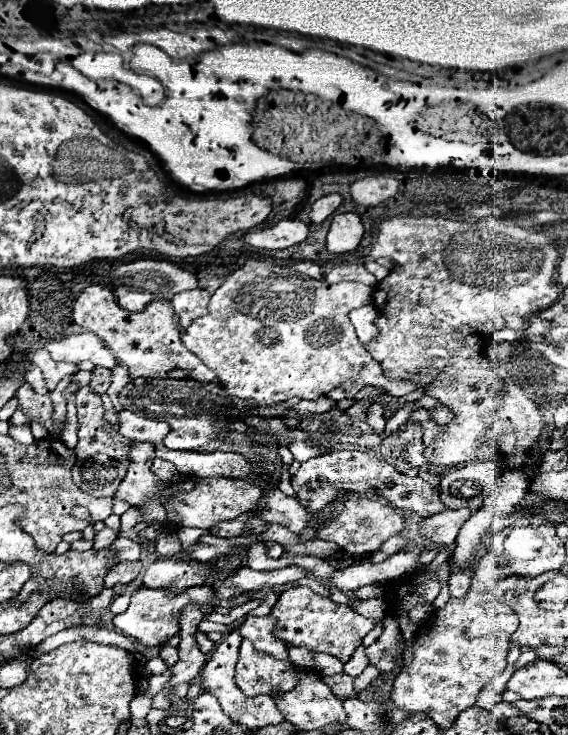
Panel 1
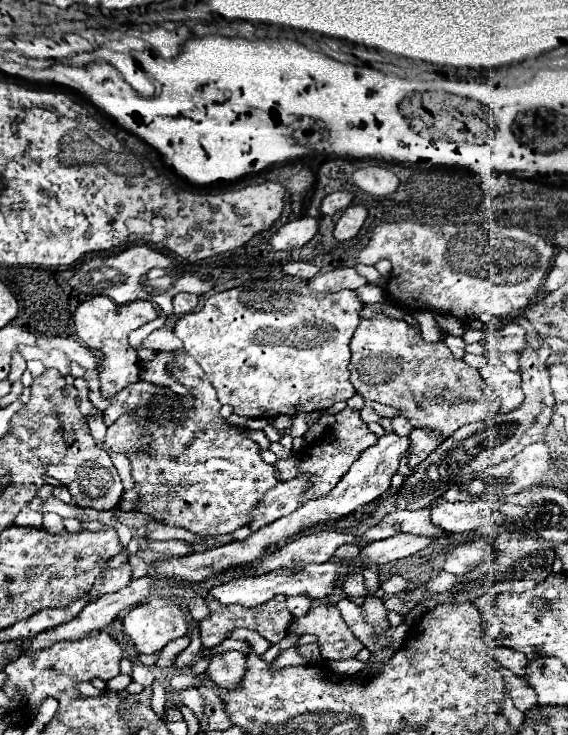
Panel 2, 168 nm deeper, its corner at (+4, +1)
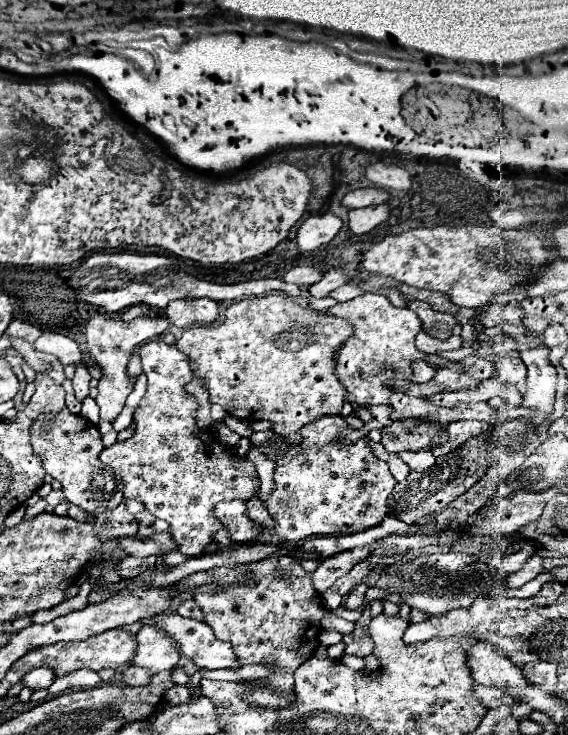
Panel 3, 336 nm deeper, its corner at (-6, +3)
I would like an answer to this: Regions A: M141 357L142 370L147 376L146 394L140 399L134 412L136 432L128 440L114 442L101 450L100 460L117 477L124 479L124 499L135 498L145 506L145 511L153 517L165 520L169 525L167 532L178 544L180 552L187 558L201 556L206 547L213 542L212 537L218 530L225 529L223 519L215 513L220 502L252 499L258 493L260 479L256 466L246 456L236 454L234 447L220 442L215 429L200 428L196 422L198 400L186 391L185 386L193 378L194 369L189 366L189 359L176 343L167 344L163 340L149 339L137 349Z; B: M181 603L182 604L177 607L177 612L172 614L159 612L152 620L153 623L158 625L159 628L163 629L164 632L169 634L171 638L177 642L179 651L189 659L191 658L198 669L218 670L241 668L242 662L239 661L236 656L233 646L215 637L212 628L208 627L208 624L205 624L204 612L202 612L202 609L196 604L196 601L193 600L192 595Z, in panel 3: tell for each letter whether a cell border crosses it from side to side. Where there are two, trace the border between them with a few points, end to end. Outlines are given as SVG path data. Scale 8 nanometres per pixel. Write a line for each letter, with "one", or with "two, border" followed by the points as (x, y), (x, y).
A: one
B: two, border (176, 613), (190, 618), (204, 622)

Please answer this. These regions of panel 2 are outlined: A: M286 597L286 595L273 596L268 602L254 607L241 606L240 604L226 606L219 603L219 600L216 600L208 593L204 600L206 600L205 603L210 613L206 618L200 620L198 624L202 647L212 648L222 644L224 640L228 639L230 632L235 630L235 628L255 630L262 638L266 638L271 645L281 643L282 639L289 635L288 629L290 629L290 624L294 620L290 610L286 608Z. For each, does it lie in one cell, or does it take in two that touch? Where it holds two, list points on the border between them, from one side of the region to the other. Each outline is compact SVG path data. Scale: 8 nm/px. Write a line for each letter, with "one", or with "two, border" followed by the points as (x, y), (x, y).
A: one

